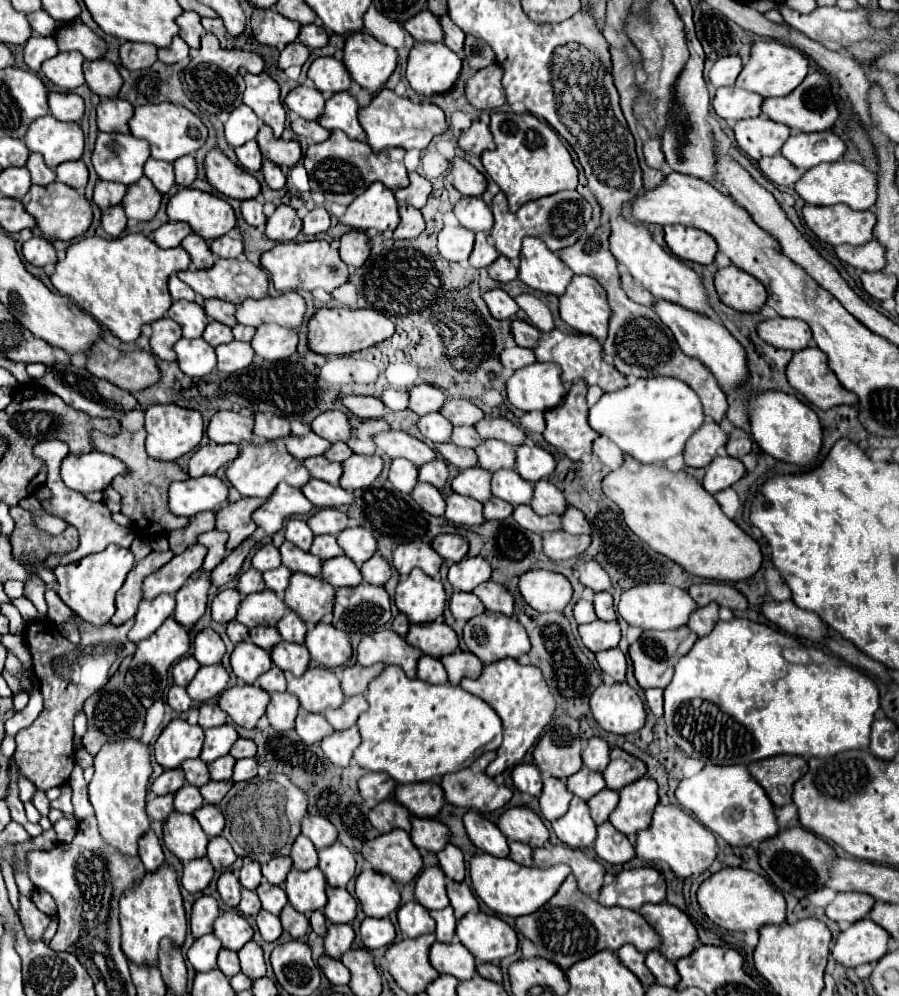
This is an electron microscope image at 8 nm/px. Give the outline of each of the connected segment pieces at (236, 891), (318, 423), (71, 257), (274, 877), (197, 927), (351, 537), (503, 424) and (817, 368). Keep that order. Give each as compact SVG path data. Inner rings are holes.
M226 870L226 872L222 872L220 874L220 878L218 878L218 894L220 894L220 898L222 898L222 902L226 904L226 906L238 906L238 902L240 902L240 882L238 882L238 878L236 878L236 874L234 872L230 872L230 870Z
M328 410L318 414L312 424L310 424L312 432L322 436L328 442L338 442L338 440L348 440L350 436L350 422L348 416L340 410Z
M126 234L114 240L80 238L68 246L66 258L56 262L50 280L60 294L68 296L116 338L134 342L140 336L140 326L164 318L172 304L168 278L170 274L188 270L188 266L190 256L184 248L158 248L144 234Z
M274 856L266 864L262 864L262 876L270 884L284 884L286 874L292 870L292 858L290 856Z
M200 896L192 906L192 916L190 916L192 936L200 938L204 934L210 934L212 924L214 924L218 914L220 914L218 902L212 896Z
M346 528L338 534L338 542L340 548L344 550L344 554L356 564L360 566L362 562L366 562L368 558L372 558L372 554L376 552L376 538L370 530L366 528Z
M502 416L482 418L474 428L480 434L480 438L484 438L484 440L496 438L496 440L508 442L510 446L520 446L526 440L526 432Z
M804 348L792 356L786 370L788 384L810 404L828 410L840 404L856 404L856 394L844 390L836 374L828 368L826 354L820 348Z

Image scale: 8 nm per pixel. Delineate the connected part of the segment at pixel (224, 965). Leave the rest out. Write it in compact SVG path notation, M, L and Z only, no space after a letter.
M222 948L220 954L218 954L218 968L228 976L232 978L234 974L240 972L240 964L238 964L238 954L234 950L226 950Z

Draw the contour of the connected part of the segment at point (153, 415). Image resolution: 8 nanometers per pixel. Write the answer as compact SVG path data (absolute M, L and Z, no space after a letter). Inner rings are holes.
M152 404L146 408L146 420L144 428L148 432L146 436L146 452L150 458L160 460L160 462L174 462L186 452L194 450L204 434L204 424L202 416L196 410L180 408L176 404Z

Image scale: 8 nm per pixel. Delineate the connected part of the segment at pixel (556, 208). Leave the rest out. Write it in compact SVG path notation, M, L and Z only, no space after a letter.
M562 190L562 192L556 192L552 196L532 200L528 204L524 204L516 212L516 216L512 212L508 212L506 196L502 192L498 192L494 196L490 208L494 212L494 228L490 232L490 236L494 238L494 246L502 256L510 258L512 262L518 260L520 242L526 236L540 238L552 252L558 252L558 250L562 250L566 246L572 246L586 232L586 228L584 228L586 220L590 220L590 216L592 216L590 204L576 190Z

